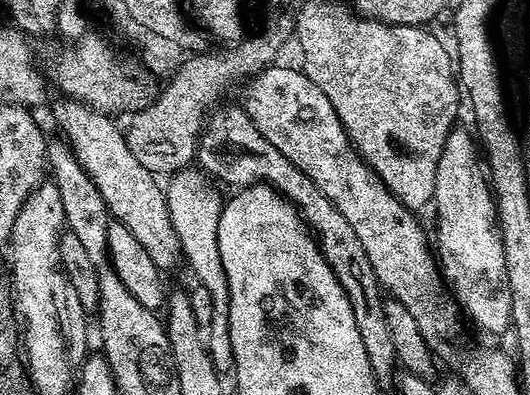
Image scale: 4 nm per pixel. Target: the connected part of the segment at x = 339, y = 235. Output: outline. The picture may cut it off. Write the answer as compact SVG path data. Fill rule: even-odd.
M248 133L244 141L248 141L248 145L239 147L236 161L232 161L232 165L228 165L228 161L220 165L220 169L224 169L223 184L228 187L243 187L253 184L257 179L263 179L273 189L283 193L289 202L300 210L320 246L321 253L346 291L350 305L354 307L354 321L358 323L358 333L366 343L366 355L370 355L372 369L378 375L390 372L392 368L397 367L398 360L384 310L386 297L382 292L380 280L374 275L374 267L370 267L370 259L366 259L366 251L362 248L358 235L354 235L354 227L350 227L350 223L342 219L334 203L330 203L330 199L322 195L320 188L301 169L291 165L268 140L260 141L260 153L252 153L252 133Z

